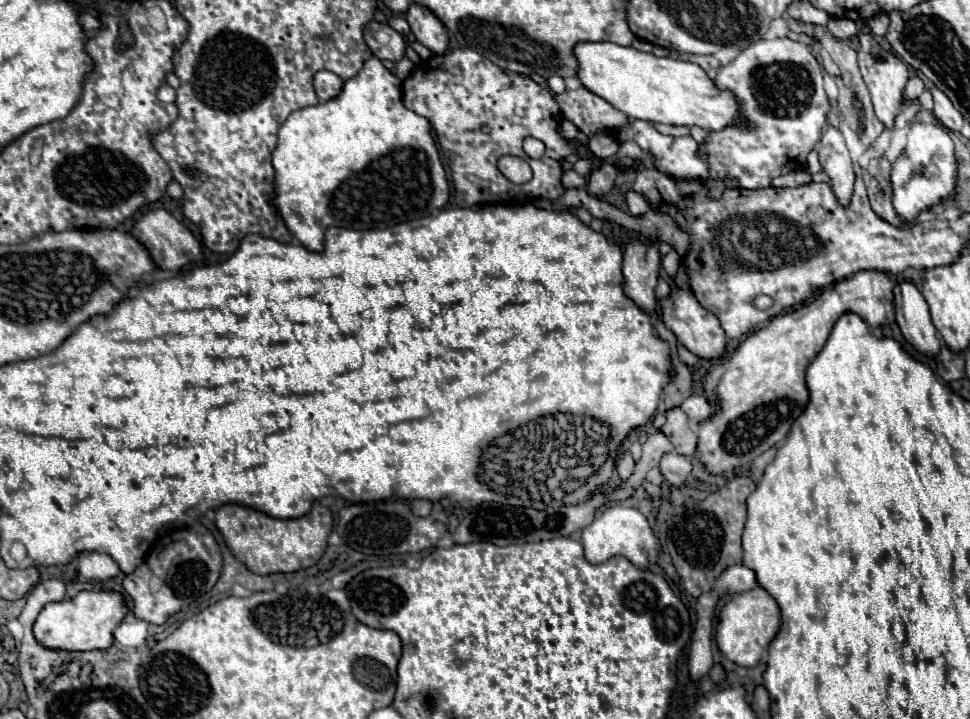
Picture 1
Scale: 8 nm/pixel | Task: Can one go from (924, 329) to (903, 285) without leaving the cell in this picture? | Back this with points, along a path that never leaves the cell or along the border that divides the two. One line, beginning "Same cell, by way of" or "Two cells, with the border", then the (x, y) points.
Same cell, by way of (916, 307)

